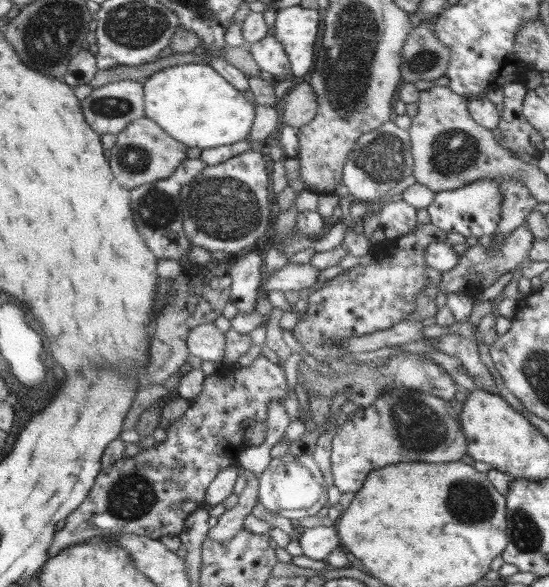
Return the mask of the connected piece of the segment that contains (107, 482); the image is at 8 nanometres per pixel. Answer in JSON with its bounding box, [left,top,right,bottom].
[49,354,289,559]

